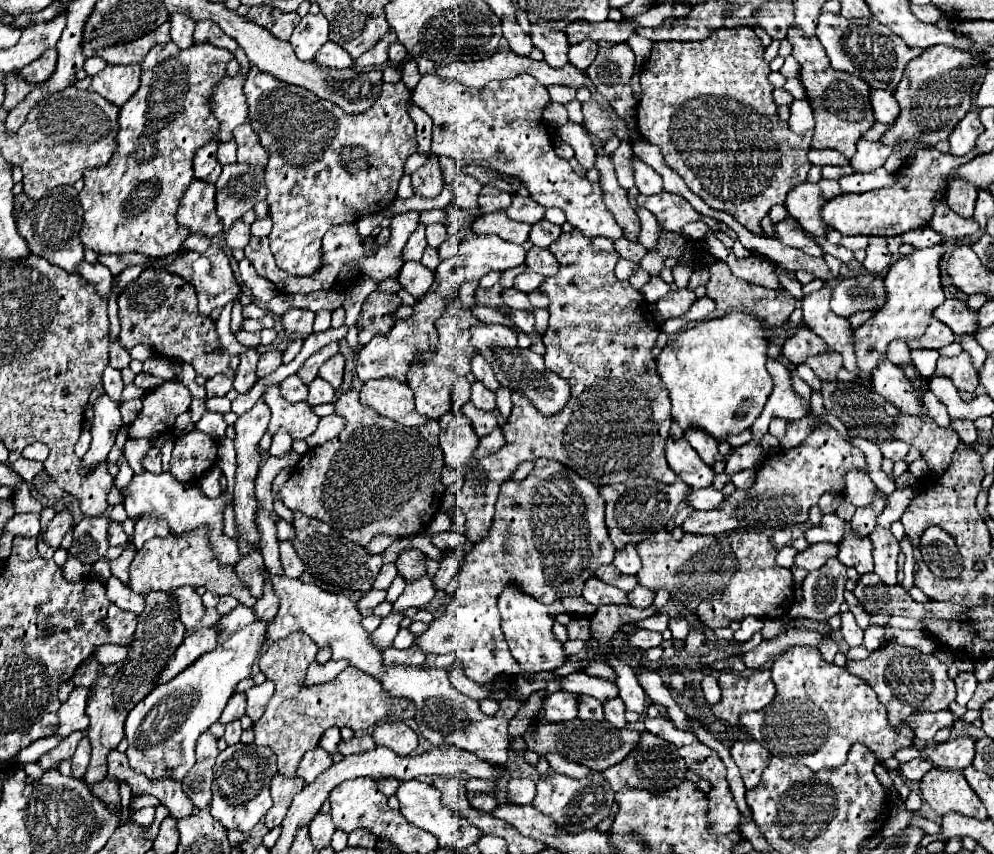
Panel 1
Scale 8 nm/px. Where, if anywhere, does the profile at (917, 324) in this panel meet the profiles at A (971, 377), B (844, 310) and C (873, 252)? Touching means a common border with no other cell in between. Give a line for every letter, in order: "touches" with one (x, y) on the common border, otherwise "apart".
A: apart
B: touches (885, 293)
C: touches (889, 266)

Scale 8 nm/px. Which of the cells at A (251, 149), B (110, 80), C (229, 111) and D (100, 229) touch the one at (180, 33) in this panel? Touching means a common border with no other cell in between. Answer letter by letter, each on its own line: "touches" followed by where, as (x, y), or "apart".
A: apart
B: apart
C: apart
D: touches (181, 48)

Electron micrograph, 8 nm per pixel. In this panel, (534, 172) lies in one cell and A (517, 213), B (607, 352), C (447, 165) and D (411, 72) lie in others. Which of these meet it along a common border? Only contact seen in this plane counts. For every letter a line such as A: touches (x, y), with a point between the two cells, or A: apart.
A: touches (537, 202)
B: touches (593, 237)
C: touches (450, 158)
D: touches (417, 83)

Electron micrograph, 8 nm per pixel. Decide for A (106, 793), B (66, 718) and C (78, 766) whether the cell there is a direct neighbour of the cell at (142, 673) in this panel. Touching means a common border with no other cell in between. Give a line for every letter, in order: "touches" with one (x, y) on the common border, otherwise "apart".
A: touches (98, 779)
B: touches (85, 710)
C: touches (90, 754)

